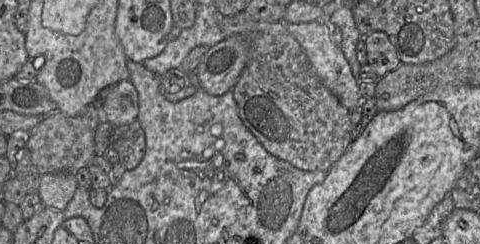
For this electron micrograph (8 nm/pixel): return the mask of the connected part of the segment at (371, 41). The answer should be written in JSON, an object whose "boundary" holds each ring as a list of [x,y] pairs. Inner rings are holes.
{"boundary":[[[375,31],[362,39],[366,45],[367,63],[379,78],[401,64],[396,48],[384,32]]]}

